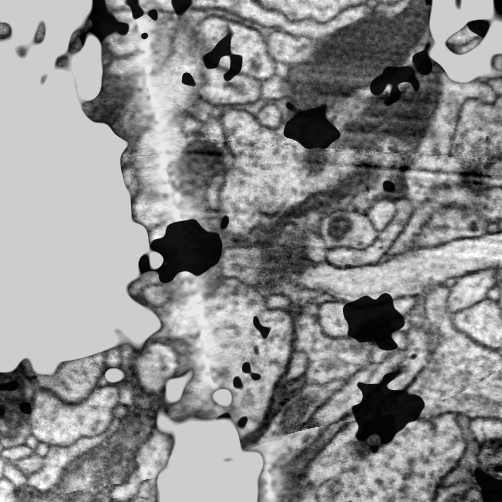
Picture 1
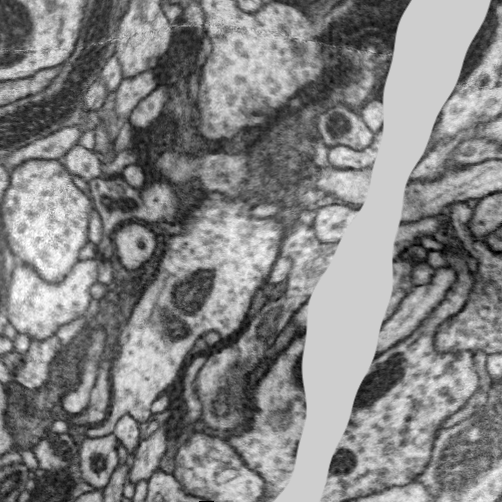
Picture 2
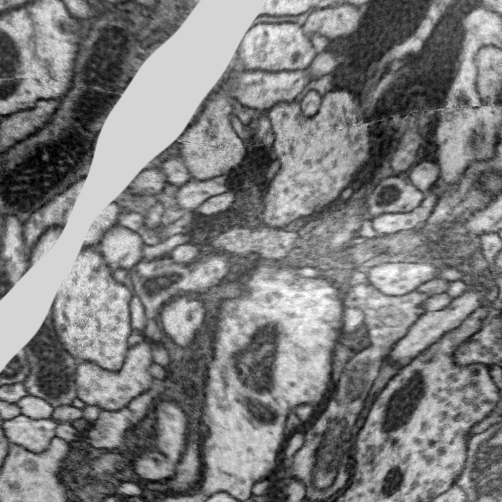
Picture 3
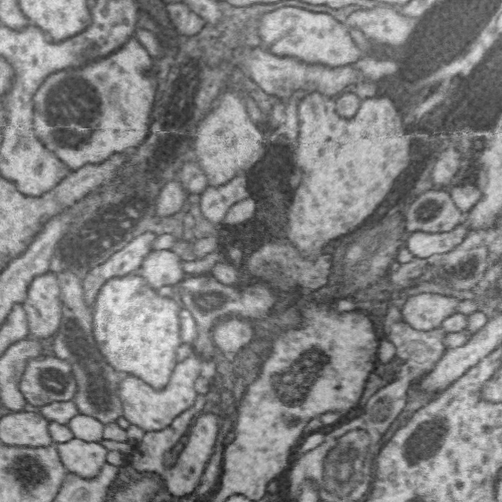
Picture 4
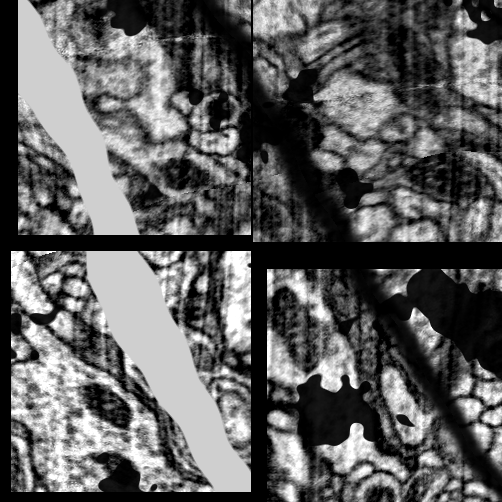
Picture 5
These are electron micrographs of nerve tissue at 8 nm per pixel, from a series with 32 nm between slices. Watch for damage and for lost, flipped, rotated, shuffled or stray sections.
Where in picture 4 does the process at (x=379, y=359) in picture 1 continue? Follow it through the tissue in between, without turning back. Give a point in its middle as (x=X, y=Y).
(x=459, y=338)

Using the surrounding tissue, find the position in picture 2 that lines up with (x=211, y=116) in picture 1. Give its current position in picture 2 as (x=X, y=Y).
(x=191, y=2)

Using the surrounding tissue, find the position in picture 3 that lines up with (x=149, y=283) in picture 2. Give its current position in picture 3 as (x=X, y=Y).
(x=209, y=358)

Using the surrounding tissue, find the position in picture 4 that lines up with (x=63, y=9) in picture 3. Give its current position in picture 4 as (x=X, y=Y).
(x=146, y=55)

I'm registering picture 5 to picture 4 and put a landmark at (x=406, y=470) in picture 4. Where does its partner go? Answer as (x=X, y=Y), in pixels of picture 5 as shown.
(x=127, y=431)

